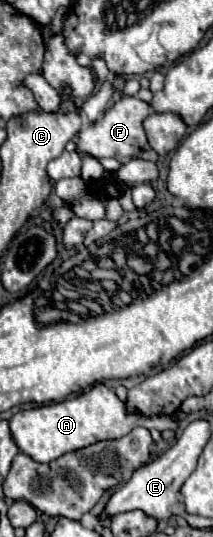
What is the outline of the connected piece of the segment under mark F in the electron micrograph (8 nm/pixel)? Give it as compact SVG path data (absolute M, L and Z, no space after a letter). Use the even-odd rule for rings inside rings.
M122 97L112 109L108 109L102 119L98 119L96 123L84 127L78 137L76 137L76 145L80 151L100 159L100 157L114 157L116 161L120 161L122 165L128 163L130 159L138 157L138 159L148 159L148 161L158 161L158 153L148 145L142 121L152 113L150 105L136 99L136 97Z

